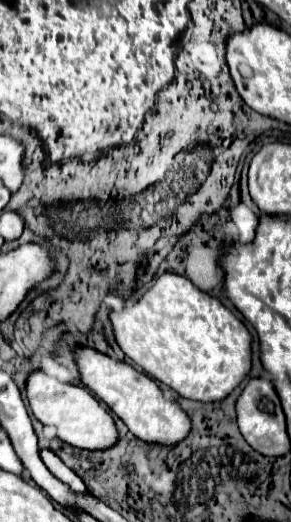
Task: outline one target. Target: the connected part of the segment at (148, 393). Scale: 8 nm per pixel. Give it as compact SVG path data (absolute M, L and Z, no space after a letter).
M77 346L73 350L73 360L83 386L89 388L101 402L105 402L137 438L145 442L173 446L189 434L189 416L175 402L165 400L159 386L143 372L137 372L127 362L113 360L107 354L101 354L89 346Z

